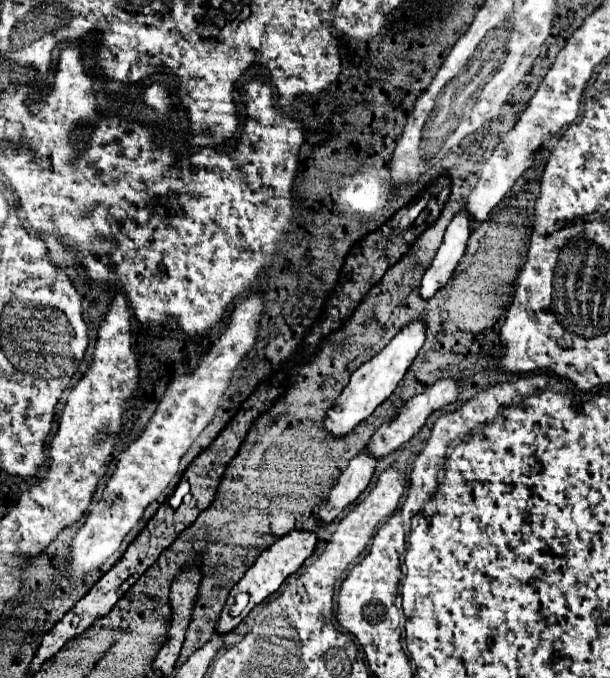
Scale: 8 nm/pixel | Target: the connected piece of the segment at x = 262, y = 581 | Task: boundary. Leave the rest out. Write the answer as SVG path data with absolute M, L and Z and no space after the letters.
M294 530L294 532L288 532L286 536L282 536L282 538L278 538L270 548L266 548L258 558L256 558L256 562L248 568L248 572L244 574L244 578L232 588L232 592L230 592L230 598L228 598L228 604L226 606L232 606L232 602L236 600L236 596L238 594L242 594L242 592L246 592L248 596L250 596L250 602L248 602L248 606L242 610L242 614L240 616L236 616L236 618L232 618L230 614L226 614L228 610L222 610L222 616L220 616L220 622L216 624L216 630L218 632L230 632L232 628L236 628L238 624L240 624L240 620L256 606L256 604L260 604L260 602L264 602L270 594L274 594L278 588L280 588L280 584L290 576L290 574L294 574L302 564L304 564L304 560L306 558L310 558L312 556L312 552L314 552L314 548L316 548L316 542L318 542L318 538L316 538L316 534L314 532L304 532L304 530Z

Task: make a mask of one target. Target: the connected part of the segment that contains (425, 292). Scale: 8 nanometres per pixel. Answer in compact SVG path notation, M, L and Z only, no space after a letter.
M464 206L460 212L456 212L450 226L446 228L444 242L438 248L430 268L426 270L426 274L420 282L420 296L424 300L432 298L434 292L450 280L452 272L456 270L458 262L462 260L462 256L466 252L466 242L468 242L470 234L472 234L472 220L468 220L466 206Z

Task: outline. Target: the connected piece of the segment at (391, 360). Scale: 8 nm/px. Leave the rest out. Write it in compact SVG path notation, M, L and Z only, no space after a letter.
M414 318L410 320L392 340L390 344L376 354L370 362L364 362L350 378L350 384L344 388L340 398L334 402L332 410L328 410L328 418L324 422L326 430L330 430L334 436L344 436L348 434L358 422L366 420L398 386L398 382L404 378L406 370L414 362L416 354L426 342L426 320L424 318Z

